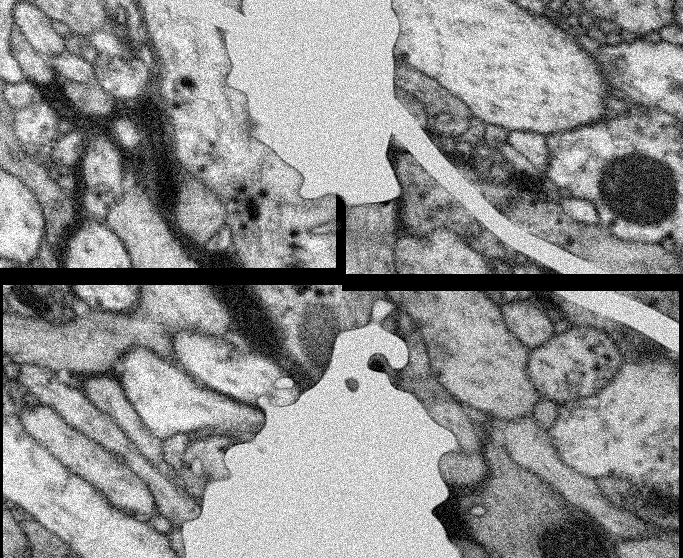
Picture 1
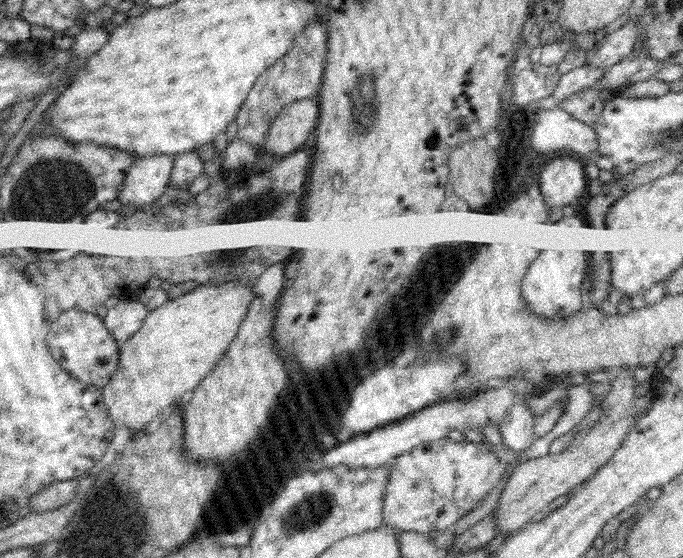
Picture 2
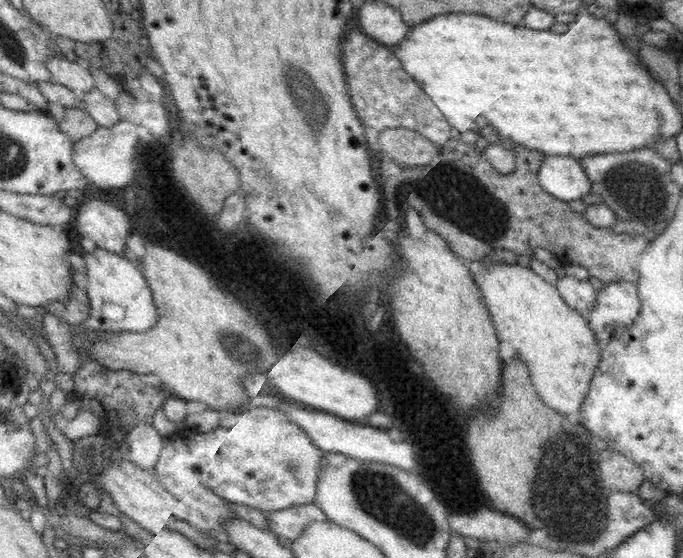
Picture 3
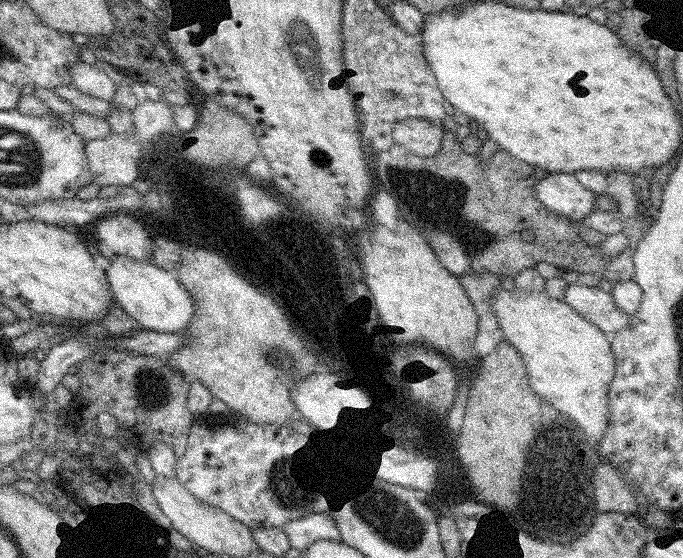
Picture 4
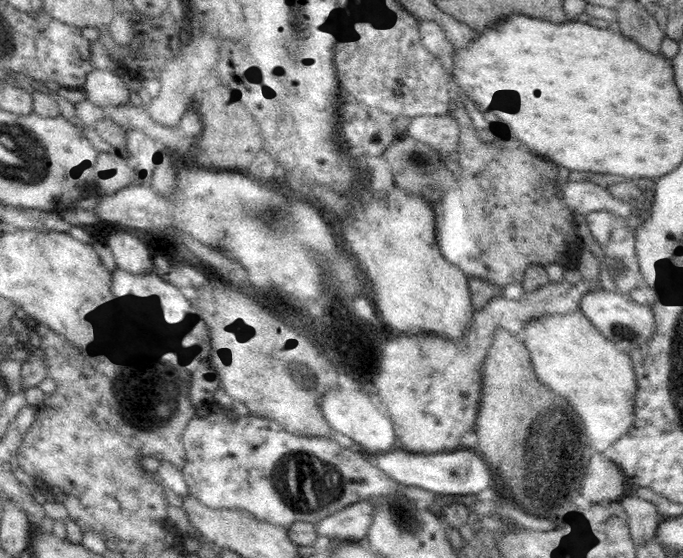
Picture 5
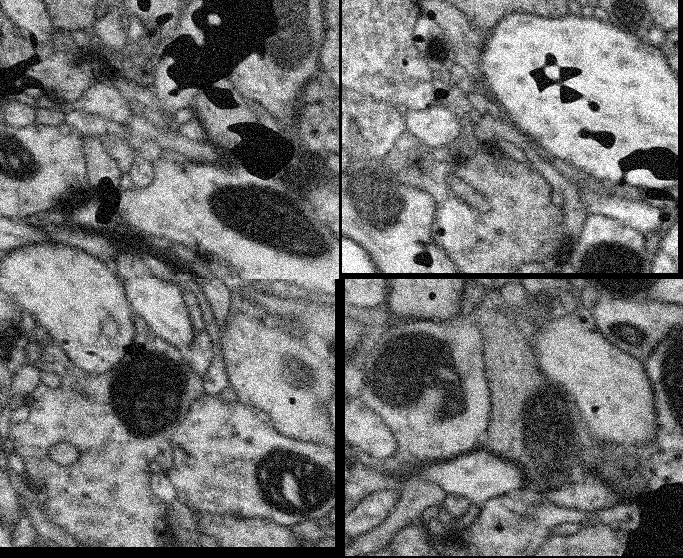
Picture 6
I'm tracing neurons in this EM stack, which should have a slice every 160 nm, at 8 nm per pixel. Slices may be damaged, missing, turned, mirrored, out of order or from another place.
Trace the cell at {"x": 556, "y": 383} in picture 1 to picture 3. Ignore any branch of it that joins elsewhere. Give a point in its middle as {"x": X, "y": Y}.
{"x": 616, "y": 306}

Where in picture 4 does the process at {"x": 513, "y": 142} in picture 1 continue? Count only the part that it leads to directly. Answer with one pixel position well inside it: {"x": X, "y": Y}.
{"x": 558, "y": 192}

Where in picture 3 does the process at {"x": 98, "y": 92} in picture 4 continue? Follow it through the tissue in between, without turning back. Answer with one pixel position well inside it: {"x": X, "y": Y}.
{"x": 69, "y": 74}

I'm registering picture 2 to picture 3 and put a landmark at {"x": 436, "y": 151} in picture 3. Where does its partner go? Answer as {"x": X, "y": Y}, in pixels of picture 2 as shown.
{"x": 255, "y": 138}

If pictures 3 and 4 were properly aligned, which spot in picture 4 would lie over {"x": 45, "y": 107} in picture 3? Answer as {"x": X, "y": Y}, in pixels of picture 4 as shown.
{"x": 51, "y": 104}

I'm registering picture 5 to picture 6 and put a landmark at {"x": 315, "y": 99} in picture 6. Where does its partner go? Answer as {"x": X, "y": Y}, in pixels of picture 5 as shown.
{"x": 319, "y": 100}

